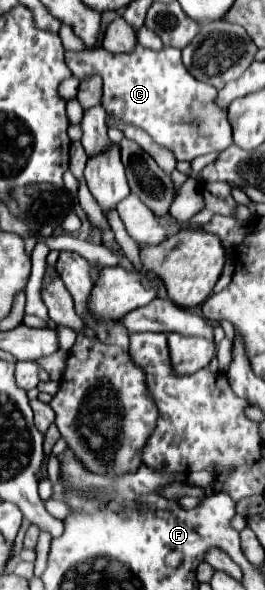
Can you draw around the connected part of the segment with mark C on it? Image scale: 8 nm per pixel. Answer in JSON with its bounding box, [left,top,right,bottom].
[65,46,233,162]

